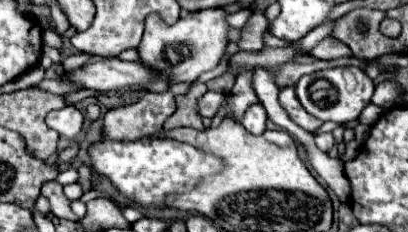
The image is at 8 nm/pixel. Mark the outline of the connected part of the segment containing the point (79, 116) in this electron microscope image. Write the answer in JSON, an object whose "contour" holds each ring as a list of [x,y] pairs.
{"contour":[[[64,106],[62,110],[52,110],[46,116],[46,124],[66,138],[74,138],[84,126],[84,114],[74,106]]]}

